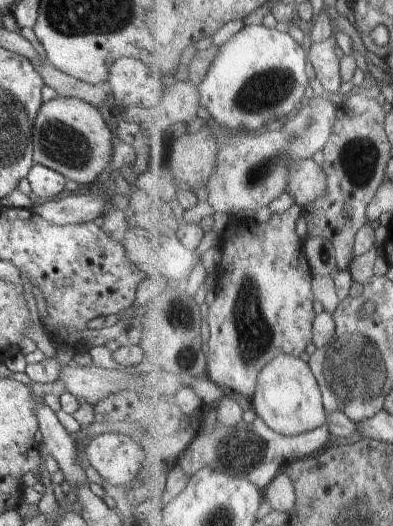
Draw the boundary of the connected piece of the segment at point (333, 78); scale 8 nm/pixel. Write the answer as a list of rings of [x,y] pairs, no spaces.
[[[334,35],[328,39],[315,40],[310,46],[310,59],[317,77],[329,93],[338,93],[343,85],[342,58],[337,53],[337,39]]]

